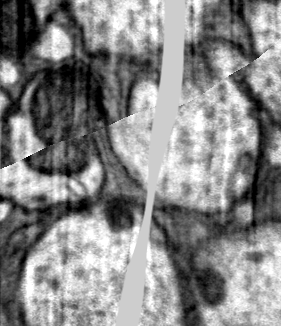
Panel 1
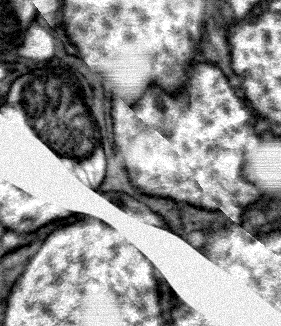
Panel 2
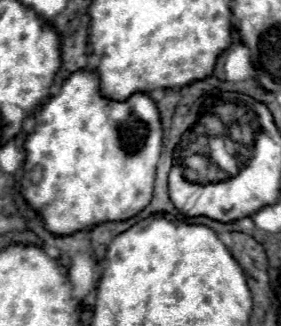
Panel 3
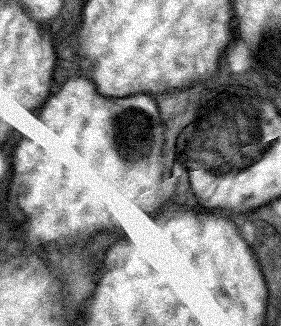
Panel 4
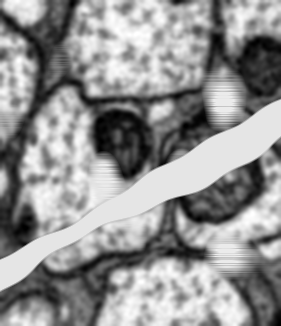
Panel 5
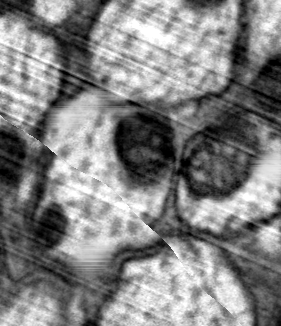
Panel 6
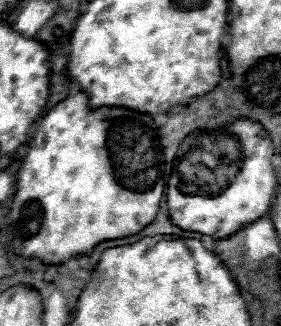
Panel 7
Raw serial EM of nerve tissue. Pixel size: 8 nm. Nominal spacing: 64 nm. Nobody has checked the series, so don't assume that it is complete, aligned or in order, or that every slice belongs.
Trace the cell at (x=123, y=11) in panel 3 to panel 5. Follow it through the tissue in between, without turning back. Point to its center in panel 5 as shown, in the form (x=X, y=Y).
(x=144, y=34)

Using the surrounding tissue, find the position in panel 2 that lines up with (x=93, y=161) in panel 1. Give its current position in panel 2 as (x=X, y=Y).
(x=96, y=149)

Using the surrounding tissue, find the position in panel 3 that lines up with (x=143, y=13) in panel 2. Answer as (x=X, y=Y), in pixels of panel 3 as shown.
(x=155, y=19)

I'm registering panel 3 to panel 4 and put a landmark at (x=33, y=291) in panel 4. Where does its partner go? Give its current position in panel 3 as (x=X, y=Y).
(x=36, y=284)

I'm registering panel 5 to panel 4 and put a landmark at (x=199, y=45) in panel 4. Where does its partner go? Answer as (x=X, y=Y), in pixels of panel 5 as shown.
(x=185, y=52)

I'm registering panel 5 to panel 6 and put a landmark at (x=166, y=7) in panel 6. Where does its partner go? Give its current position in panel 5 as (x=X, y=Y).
(x=138, y=8)

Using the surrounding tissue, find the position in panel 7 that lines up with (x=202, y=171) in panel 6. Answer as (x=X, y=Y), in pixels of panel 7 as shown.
(x=193, y=169)

